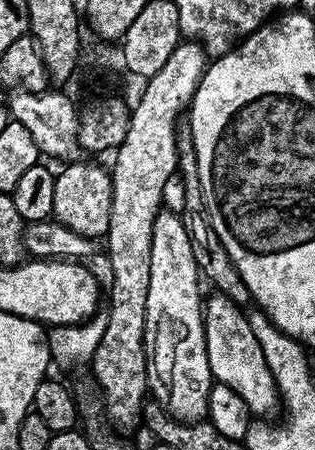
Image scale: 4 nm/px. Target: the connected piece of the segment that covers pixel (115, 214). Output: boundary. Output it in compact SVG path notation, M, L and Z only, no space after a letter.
M182 41L170 53L166 65L154 73L143 84L144 92L140 95L136 107L131 108L130 125L126 129L126 137L120 147L115 148L116 164L110 167L112 177L112 212L106 242L108 242L108 263L112 266L112 292L107 292L106 303L112 308L106 311L108 324L106 333L102 333L102 341L98 341L98 349L90 360L91 378L94 380L106 408L106 414L117 428L132 427L142 419L144 404L149 398L148 389L148 357L144 354L144 322L146 321L146 297L150 289L150 245L154 237L154 221L162 210L162 185L177 174L176 132L180 114L187 112L192 106L192 98L204 76L204 68L208 66L210 56L199 42Z

